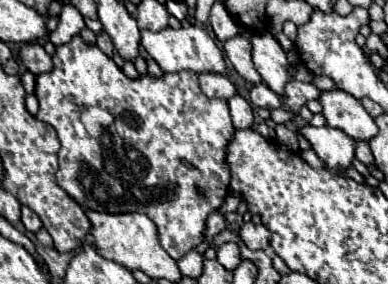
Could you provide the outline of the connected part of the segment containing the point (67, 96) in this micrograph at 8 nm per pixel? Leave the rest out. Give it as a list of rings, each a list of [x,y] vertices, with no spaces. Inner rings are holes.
[[[79,36],[55,50],[53,64],[49,74],[37,76],[35,96],[39,100],[37,118],[51,124],[61,142],[57,184],[85,208],[85,212],[141,212],[149,216],[159,228],[159,240],[167,254],[175,260],[183,258],[203,242],[209,214],[217,212],[227,196],[231,172],[225,156],[227,144],[235,134],[227,100],[207,98],[199,88],[197,74],[187,70],[163,74],[163,78],[141,76],[139,80],[129,80],[111,58],[97,46],[83,44]],[[87,106],[99,106],[113,116],[113,124],[103,128],[99,136],[91,136],[79,118],[79,110]],[[107,150],[113,150],[115,156],[107,156]],[[181,158],[189,160],[191,168],[183,166],[179,162]]]

